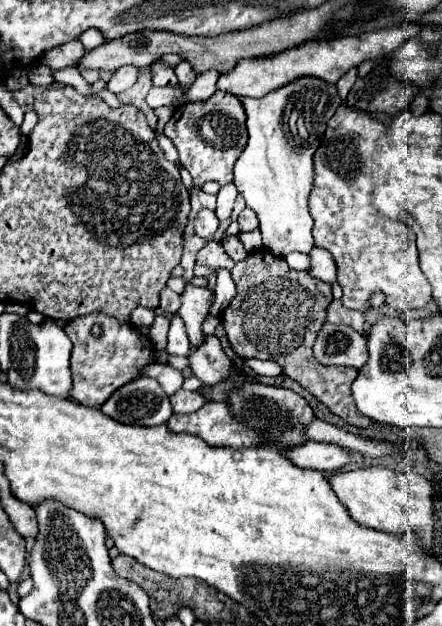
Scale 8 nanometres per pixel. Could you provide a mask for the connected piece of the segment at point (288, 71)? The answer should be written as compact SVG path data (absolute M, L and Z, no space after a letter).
M406 23L398 27L368 31L360 35L348 35L348 37L336 37L328 41L306 41L300 47L288 49L280 55L266 57L266 59L244 59L226 75L220 75L218 89L232 93L236 97L264 97L264 93L270 93L272 89L278 89L280 85L286 85L288 81L294 81L302 75L320 77L328 83L336 83L348 69L360 65L366 59L384 57L386 53L392 53L394 49L400 49L410 37L420 33L418 23Z

